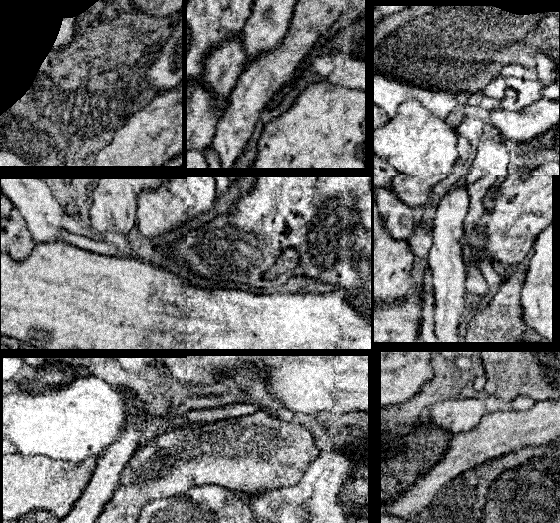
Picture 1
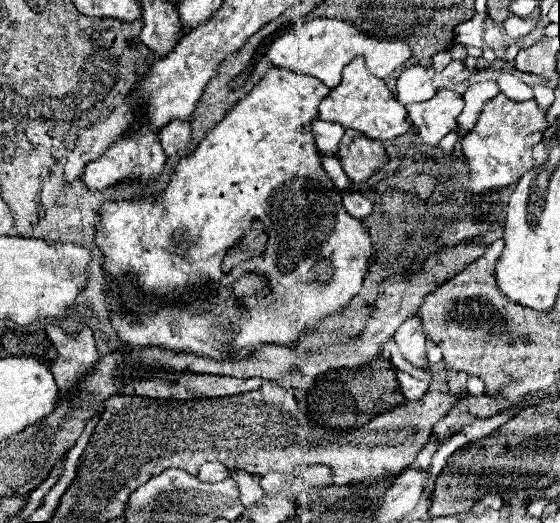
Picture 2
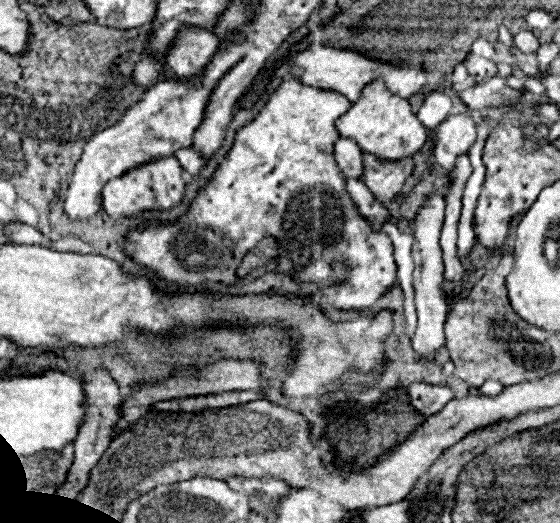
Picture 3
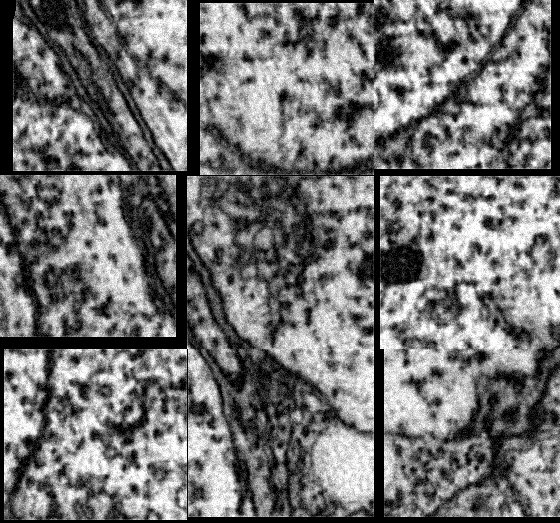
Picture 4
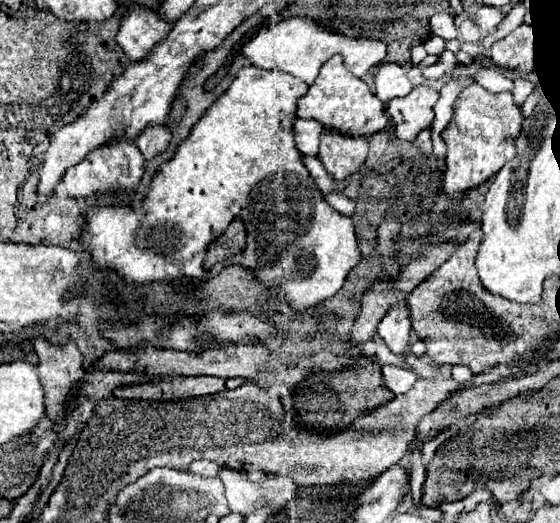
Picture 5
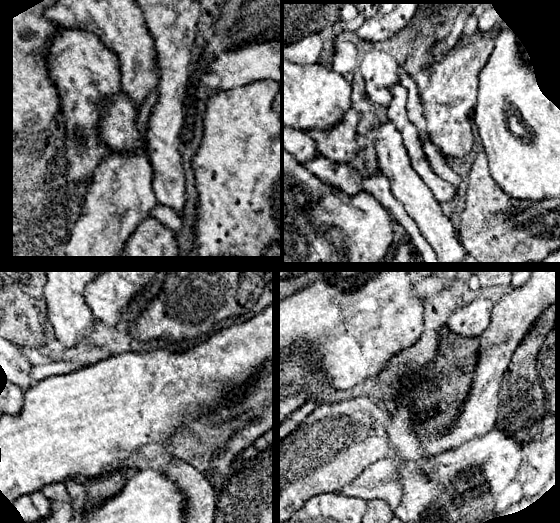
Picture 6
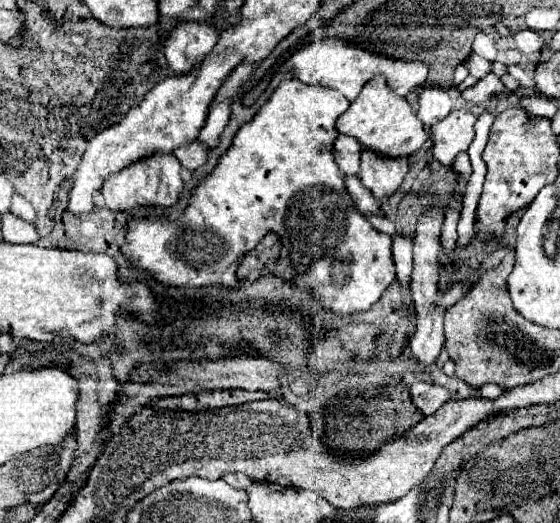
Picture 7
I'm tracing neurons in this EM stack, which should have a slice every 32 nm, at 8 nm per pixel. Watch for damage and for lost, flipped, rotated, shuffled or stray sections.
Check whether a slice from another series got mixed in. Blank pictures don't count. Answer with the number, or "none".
4

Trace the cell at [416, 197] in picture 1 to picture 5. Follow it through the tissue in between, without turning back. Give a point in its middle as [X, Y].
[342, 157]

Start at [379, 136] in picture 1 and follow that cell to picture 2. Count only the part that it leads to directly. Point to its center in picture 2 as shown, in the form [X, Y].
[363, 102]

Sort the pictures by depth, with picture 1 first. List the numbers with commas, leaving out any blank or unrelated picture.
1, 6, 3, 7, 5, 2

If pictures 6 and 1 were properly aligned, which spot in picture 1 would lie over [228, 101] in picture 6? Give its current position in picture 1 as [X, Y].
[327, 93]

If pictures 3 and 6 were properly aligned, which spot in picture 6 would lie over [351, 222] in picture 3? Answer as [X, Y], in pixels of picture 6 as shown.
[326, 196]

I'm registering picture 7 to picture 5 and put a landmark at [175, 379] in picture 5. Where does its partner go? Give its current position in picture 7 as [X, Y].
[205, 389]

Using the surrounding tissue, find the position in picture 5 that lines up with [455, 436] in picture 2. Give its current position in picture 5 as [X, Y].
[442, 428]

